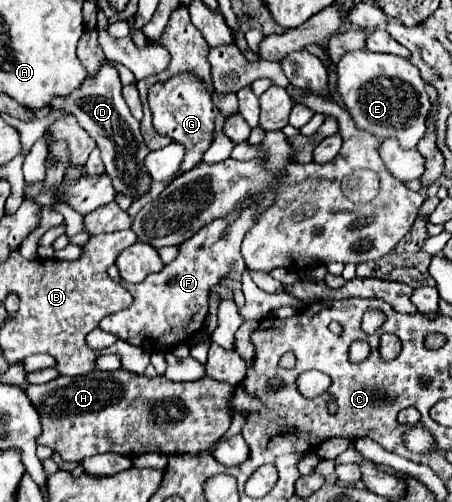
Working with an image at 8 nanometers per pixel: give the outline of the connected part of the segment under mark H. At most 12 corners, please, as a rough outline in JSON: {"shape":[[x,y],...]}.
{"shape":[[89,371],[25,385],[63,461],[201,453],[233,385]]}

